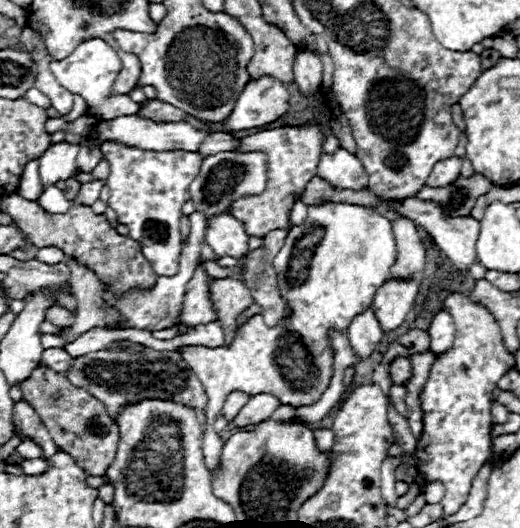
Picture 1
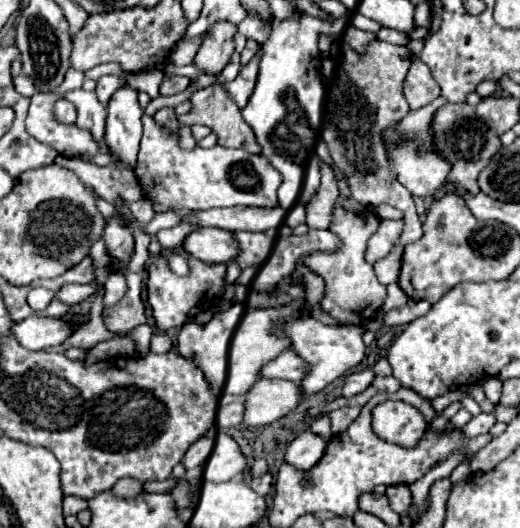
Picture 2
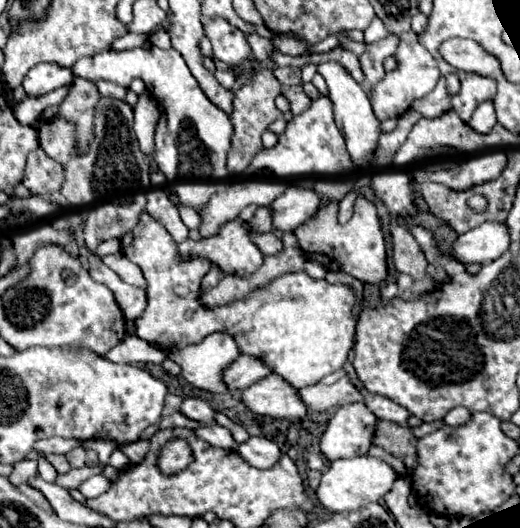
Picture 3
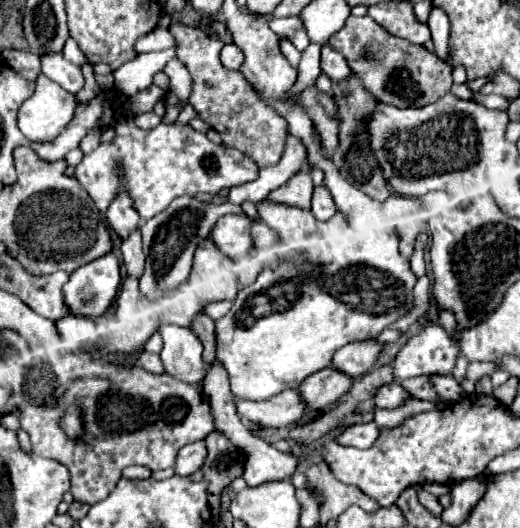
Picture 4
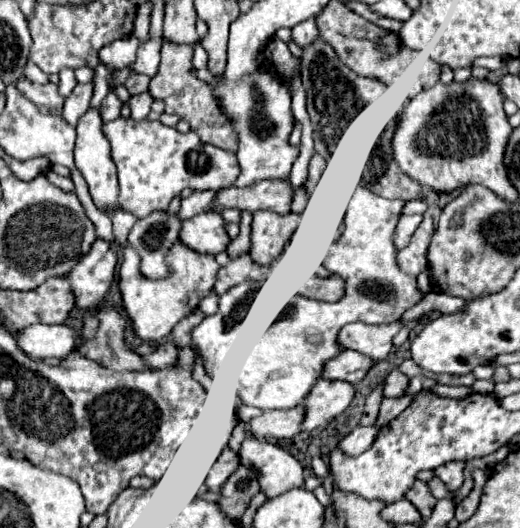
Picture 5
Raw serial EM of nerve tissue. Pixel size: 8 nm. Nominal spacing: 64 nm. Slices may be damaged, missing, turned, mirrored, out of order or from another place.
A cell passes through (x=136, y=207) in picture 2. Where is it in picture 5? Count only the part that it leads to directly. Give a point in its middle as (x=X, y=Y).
(x=122, y=222)

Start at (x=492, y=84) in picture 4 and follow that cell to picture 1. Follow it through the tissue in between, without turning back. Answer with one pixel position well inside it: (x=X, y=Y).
(x=106, y=527)

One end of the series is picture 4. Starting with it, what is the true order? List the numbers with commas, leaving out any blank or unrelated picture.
4, 1, 5, 3, 2

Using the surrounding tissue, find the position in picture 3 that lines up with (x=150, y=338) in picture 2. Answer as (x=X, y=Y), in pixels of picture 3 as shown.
(x=393, y=281)

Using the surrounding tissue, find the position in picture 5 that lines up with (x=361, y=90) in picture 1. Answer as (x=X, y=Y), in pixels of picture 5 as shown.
(x=97, y=390)

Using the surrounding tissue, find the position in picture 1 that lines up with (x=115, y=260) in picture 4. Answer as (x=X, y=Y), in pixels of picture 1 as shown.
(x=240, y=124)

